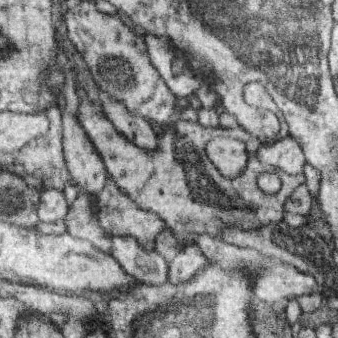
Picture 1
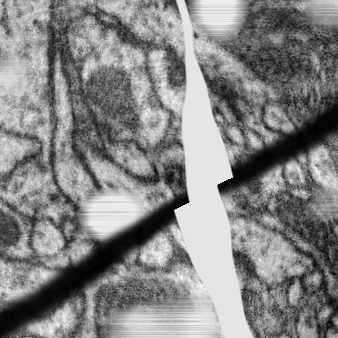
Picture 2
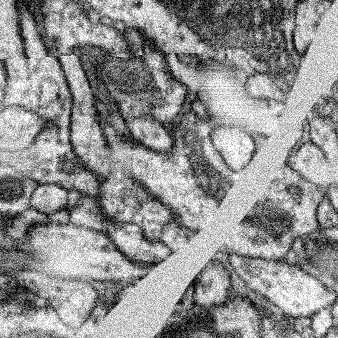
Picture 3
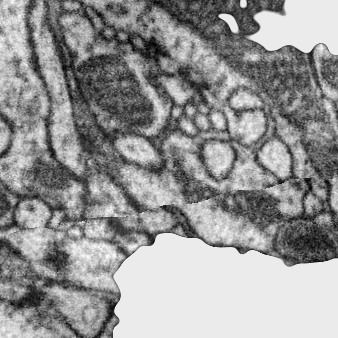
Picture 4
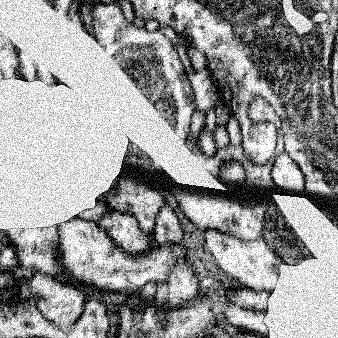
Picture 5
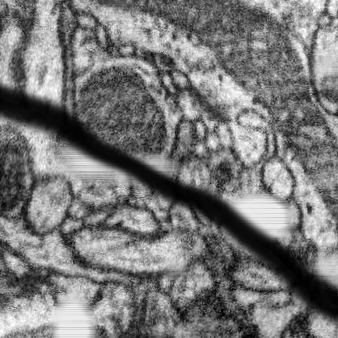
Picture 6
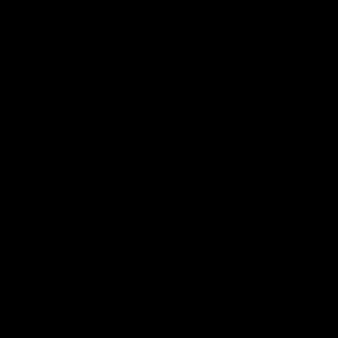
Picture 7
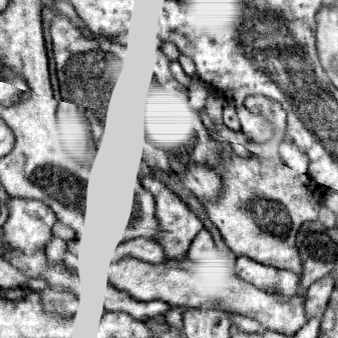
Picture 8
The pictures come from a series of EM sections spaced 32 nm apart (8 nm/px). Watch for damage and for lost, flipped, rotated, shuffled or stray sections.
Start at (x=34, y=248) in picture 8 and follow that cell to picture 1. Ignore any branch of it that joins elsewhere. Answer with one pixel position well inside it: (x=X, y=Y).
(x=53, y=206)

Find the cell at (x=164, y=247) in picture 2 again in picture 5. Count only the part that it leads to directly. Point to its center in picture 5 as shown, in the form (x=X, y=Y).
(x=182, y=287)

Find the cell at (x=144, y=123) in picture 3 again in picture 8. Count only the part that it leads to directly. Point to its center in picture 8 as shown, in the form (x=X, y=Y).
(x=206, y=187)

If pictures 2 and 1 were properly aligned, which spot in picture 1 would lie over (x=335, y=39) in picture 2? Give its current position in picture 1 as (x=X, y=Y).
(x=305, y=24)

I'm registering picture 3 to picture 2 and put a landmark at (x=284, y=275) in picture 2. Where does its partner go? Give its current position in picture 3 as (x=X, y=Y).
(x=310, y=307)

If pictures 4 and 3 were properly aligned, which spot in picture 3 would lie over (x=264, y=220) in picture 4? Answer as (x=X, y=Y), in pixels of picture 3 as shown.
(x=279, y=232)

